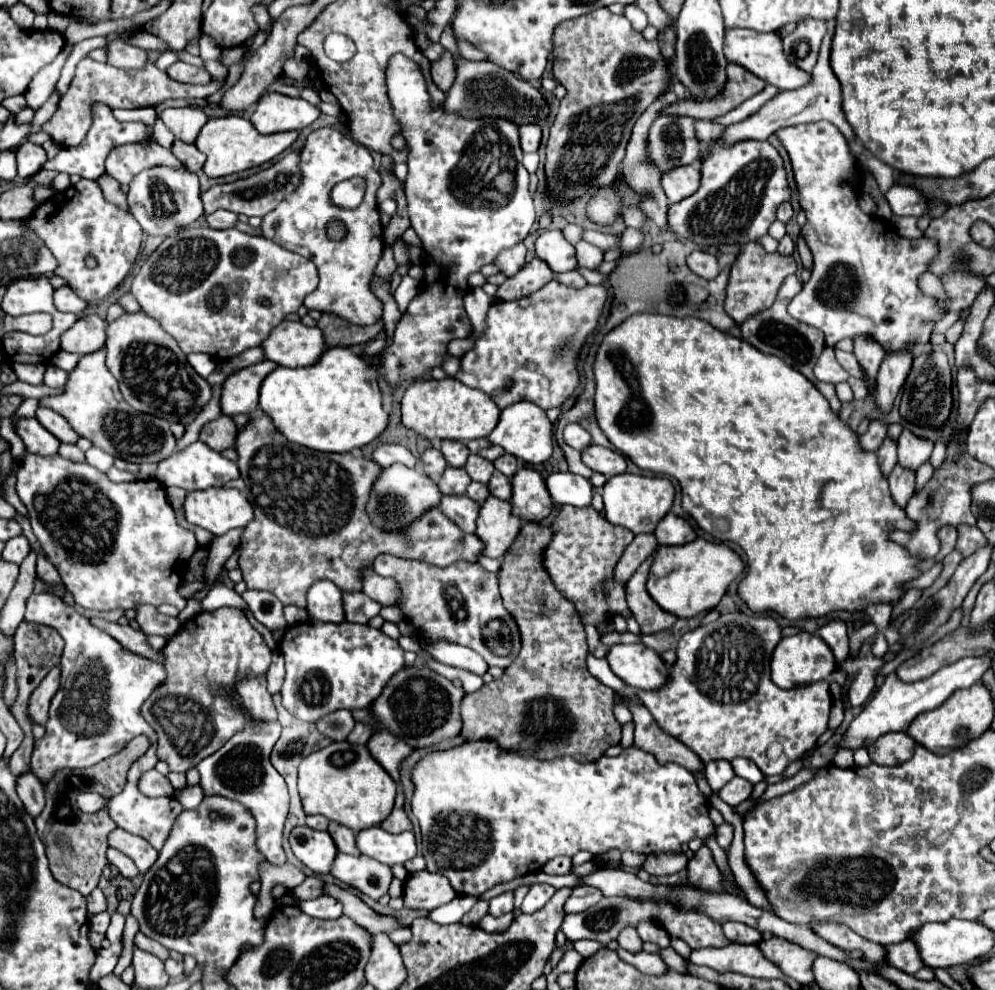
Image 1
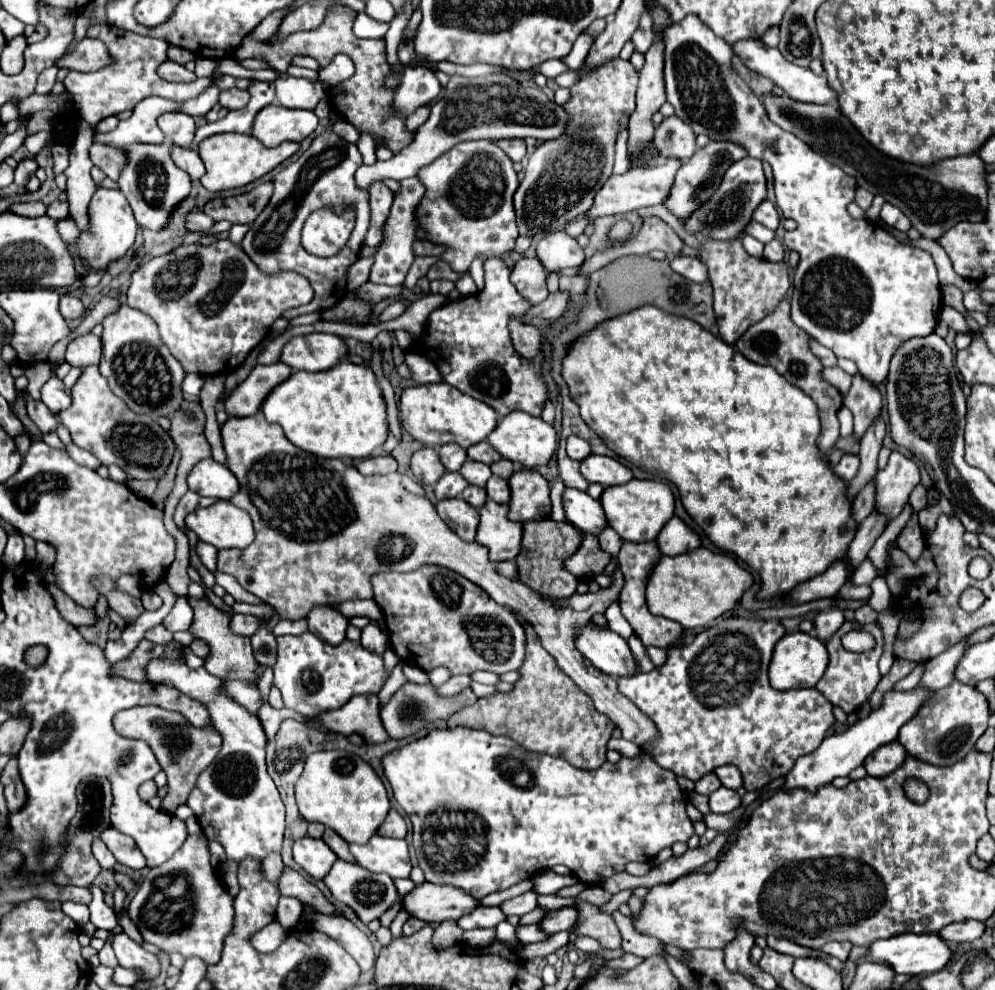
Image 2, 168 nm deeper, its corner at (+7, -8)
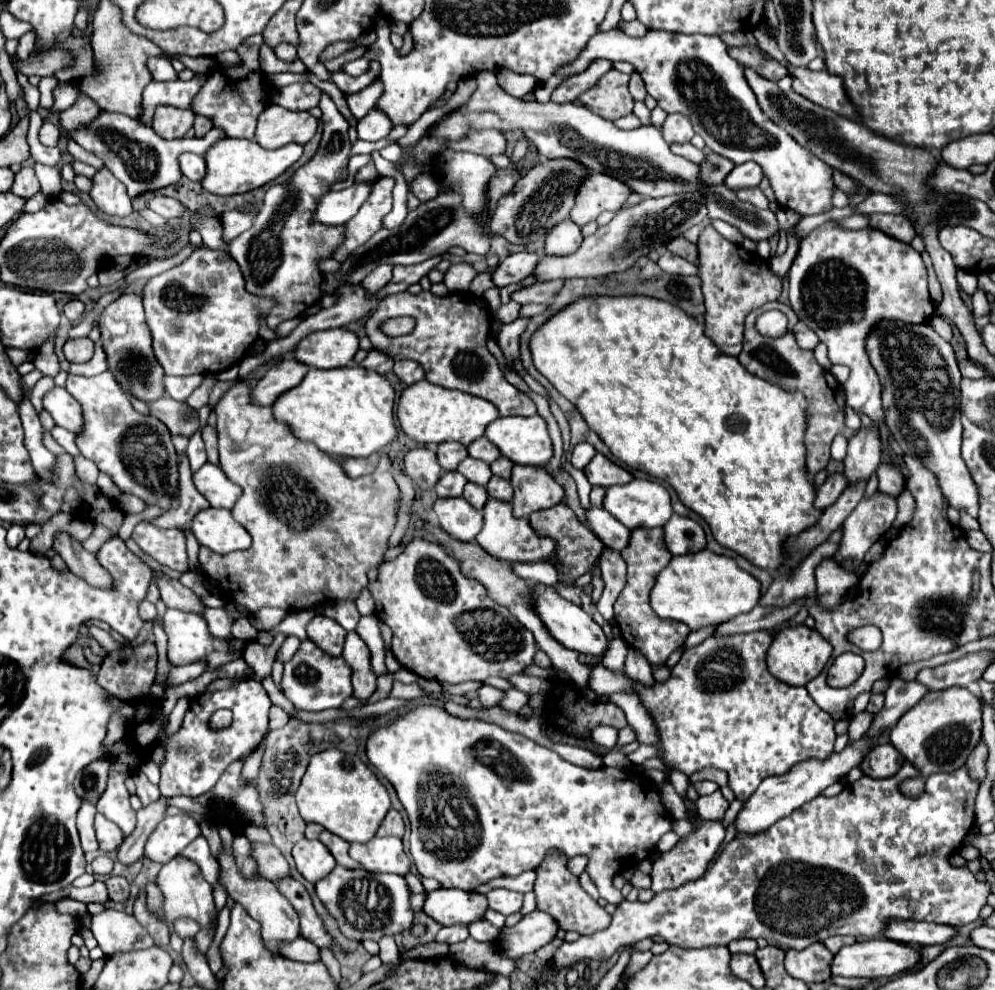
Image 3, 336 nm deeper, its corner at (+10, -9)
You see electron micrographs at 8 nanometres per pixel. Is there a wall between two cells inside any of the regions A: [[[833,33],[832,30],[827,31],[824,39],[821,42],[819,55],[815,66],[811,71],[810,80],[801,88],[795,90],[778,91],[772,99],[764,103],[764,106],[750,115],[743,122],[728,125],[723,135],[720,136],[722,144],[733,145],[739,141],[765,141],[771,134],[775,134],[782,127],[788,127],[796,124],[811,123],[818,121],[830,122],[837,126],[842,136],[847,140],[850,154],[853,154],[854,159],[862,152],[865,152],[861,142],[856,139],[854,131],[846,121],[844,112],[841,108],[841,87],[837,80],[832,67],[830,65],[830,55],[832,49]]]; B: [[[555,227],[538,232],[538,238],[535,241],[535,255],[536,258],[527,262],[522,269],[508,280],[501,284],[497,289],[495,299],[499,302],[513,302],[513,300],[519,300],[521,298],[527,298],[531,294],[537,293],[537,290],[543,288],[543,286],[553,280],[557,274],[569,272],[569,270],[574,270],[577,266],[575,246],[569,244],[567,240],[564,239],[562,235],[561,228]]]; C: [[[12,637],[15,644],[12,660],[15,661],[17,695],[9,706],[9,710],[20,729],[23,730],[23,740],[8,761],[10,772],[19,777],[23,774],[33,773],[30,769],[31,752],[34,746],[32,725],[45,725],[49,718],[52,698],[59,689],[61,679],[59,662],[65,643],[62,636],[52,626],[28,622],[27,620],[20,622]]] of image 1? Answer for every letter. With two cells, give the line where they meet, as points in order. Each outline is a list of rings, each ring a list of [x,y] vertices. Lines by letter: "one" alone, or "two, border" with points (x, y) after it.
A: one
B: two, border (536, 257), (541, 259), (555, 275)
C: two, border (58, 665), (41, 679), (29, 695), (26, 714), (30, 719), (31, 725)

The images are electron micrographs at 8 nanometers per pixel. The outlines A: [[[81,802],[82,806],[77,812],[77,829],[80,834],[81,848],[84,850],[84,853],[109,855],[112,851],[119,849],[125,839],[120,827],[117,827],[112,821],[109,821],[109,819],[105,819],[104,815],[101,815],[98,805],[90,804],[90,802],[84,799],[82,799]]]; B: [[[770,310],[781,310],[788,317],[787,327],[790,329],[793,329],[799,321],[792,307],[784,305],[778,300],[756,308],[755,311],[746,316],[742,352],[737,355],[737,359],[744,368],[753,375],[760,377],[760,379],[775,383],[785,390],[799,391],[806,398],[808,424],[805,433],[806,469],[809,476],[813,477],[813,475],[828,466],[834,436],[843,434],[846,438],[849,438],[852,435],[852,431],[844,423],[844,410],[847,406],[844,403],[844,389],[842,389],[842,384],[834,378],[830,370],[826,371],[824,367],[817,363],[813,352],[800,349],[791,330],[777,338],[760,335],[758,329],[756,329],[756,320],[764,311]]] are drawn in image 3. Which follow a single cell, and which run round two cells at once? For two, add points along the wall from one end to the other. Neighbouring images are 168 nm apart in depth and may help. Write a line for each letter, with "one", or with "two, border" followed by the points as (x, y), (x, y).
A: two, border (99, 810), (94, 816), (93, 822), (99, 852)
B: one

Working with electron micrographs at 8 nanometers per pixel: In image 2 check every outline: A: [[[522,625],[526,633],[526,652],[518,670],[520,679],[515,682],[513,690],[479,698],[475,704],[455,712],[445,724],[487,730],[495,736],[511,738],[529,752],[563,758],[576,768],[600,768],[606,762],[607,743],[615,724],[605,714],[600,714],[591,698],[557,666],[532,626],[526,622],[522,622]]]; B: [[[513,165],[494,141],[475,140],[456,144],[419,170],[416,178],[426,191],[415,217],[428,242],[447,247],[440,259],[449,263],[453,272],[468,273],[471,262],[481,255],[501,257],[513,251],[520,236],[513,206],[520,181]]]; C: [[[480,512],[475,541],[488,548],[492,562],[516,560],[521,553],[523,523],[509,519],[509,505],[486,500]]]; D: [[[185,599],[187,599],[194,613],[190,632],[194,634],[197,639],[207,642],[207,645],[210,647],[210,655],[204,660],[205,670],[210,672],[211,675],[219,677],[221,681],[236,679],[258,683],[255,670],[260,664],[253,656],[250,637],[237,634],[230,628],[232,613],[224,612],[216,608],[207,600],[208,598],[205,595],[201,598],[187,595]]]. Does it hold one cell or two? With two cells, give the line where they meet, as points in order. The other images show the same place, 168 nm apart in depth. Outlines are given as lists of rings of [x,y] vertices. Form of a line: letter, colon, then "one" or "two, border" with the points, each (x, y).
A: one
B: one
C: one
D: one

